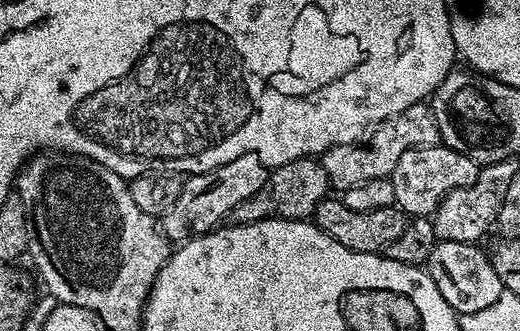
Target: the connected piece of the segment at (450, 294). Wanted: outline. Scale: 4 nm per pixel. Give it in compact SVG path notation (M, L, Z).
M439 240L432 244L431 253L427 255L425 270L437 282L437 290L441 290L441 298L449 302L456 314L485 310L485 306L493 306L497 298L501 298L504 286L497 270L493 270L490 255L479 249L478 243L466 244L452 240Z

